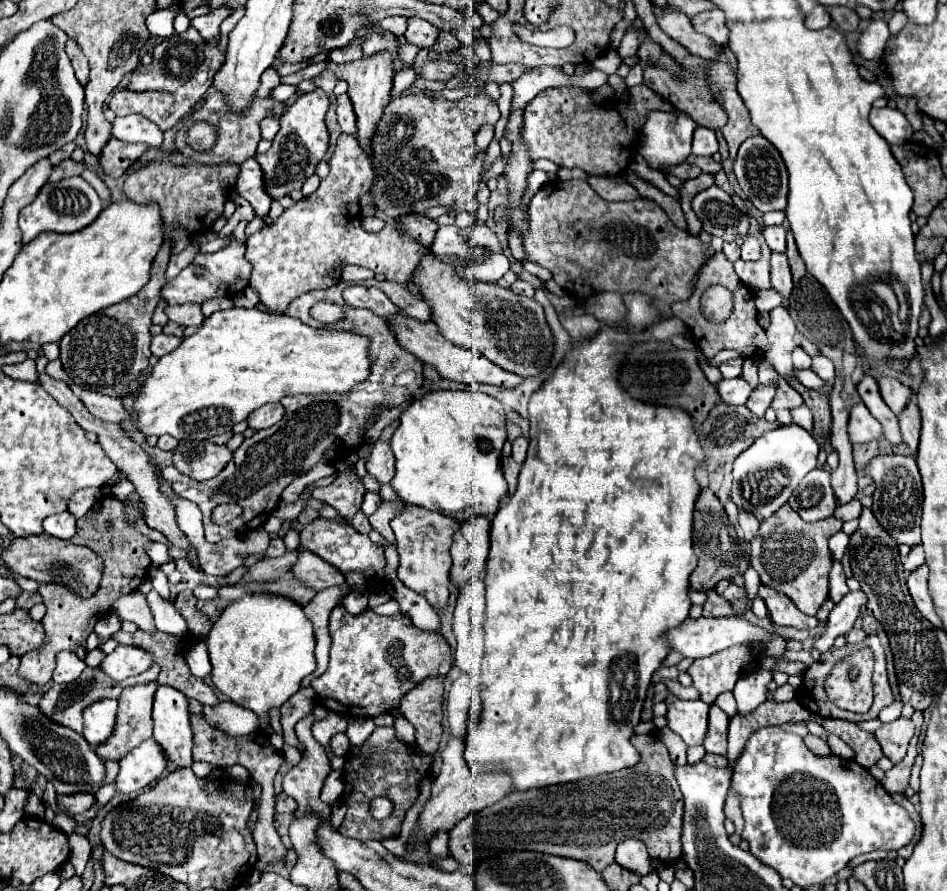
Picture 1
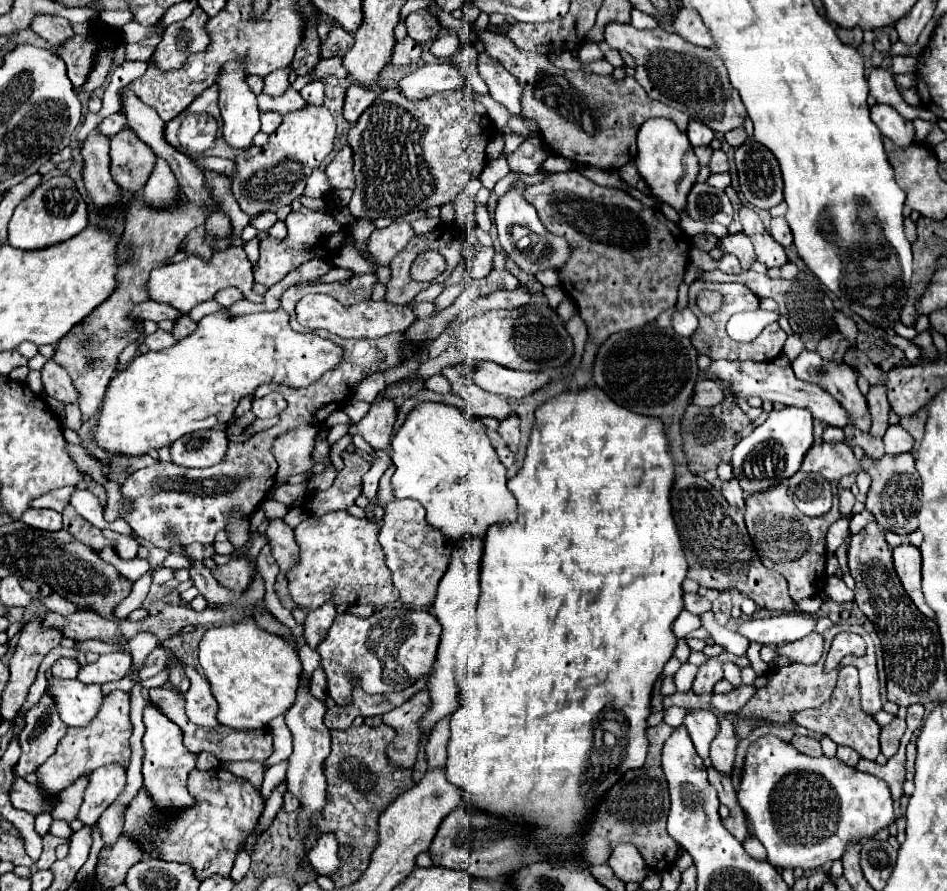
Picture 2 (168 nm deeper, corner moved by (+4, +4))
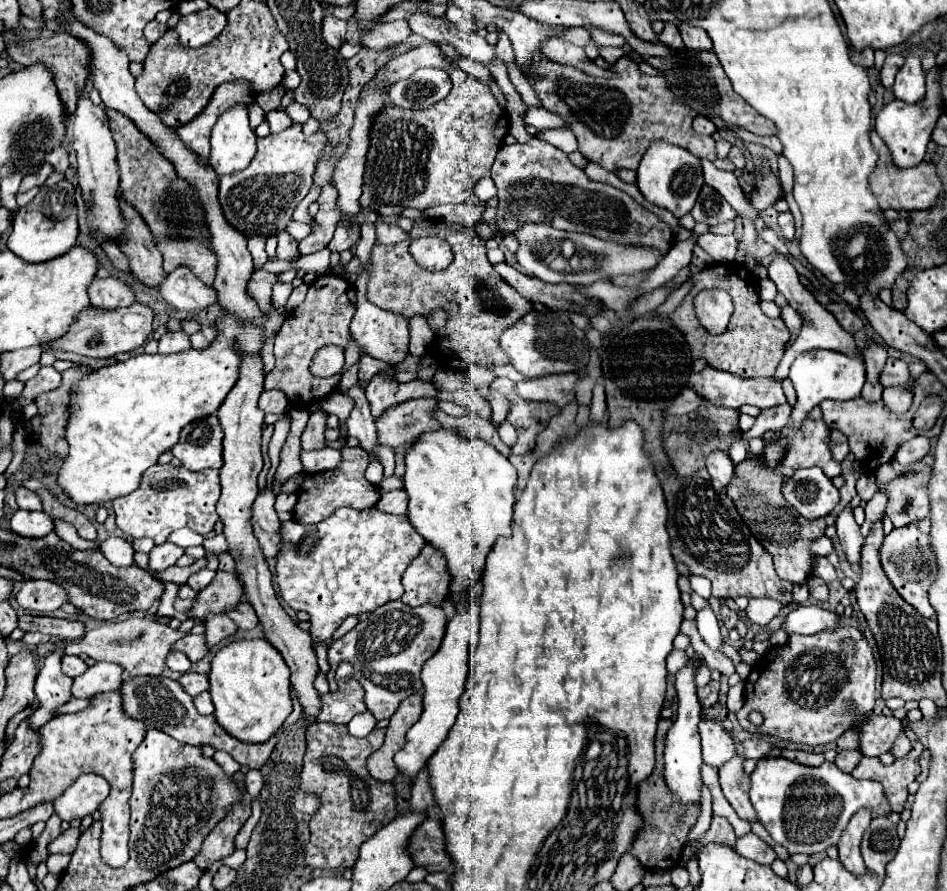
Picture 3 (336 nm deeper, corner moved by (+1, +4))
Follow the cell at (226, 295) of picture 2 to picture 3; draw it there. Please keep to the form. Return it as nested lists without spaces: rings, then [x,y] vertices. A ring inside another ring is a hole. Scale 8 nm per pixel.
[[[265,269],[255,271],[253,279],[249,281],[249,293],[257,297],[257,303],[261,303],[261,307],[265,307],[265,311],[273,309],[271,291],[273,291],[275,281],[277,281],[277,275],[271,271],[265,271]]]

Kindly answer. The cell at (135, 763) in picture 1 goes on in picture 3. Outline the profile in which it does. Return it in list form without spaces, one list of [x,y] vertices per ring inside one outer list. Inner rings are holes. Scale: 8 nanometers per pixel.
[[[81,775],[53,801],[53,811],[61,821],[83,819],[103,803],[105,795],[109,795],[109,785],[105,779],[99,775]]]

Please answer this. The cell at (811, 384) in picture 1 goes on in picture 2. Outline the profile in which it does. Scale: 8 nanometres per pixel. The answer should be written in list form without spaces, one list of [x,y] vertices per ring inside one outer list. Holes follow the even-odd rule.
[[[792,335],[792,337],[788,337],[786,343],[784,343],[784,355],[786,355],[790,361],[794,361],[794,359],[800,355],[802,349],[804,349],[804,343],[802,343],[800,335]]]

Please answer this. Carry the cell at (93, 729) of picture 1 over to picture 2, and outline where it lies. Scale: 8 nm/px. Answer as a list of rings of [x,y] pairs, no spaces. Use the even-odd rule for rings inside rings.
[[[48,679],[48,693],[54,695],[62,721],[70,727],[86,727],[94,721],[102,705],[102,687],[86,685],[78,679]]]

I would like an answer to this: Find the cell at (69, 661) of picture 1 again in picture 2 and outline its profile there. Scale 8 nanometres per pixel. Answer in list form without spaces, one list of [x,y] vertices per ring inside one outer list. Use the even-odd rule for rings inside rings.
[[[62,657],[62,659],[58,659],[58,661],[52,665],[50,673],[52,673],[56,679],[76,679],[78,669],[80,669],[80,665],[78,665],[76,659]]]

